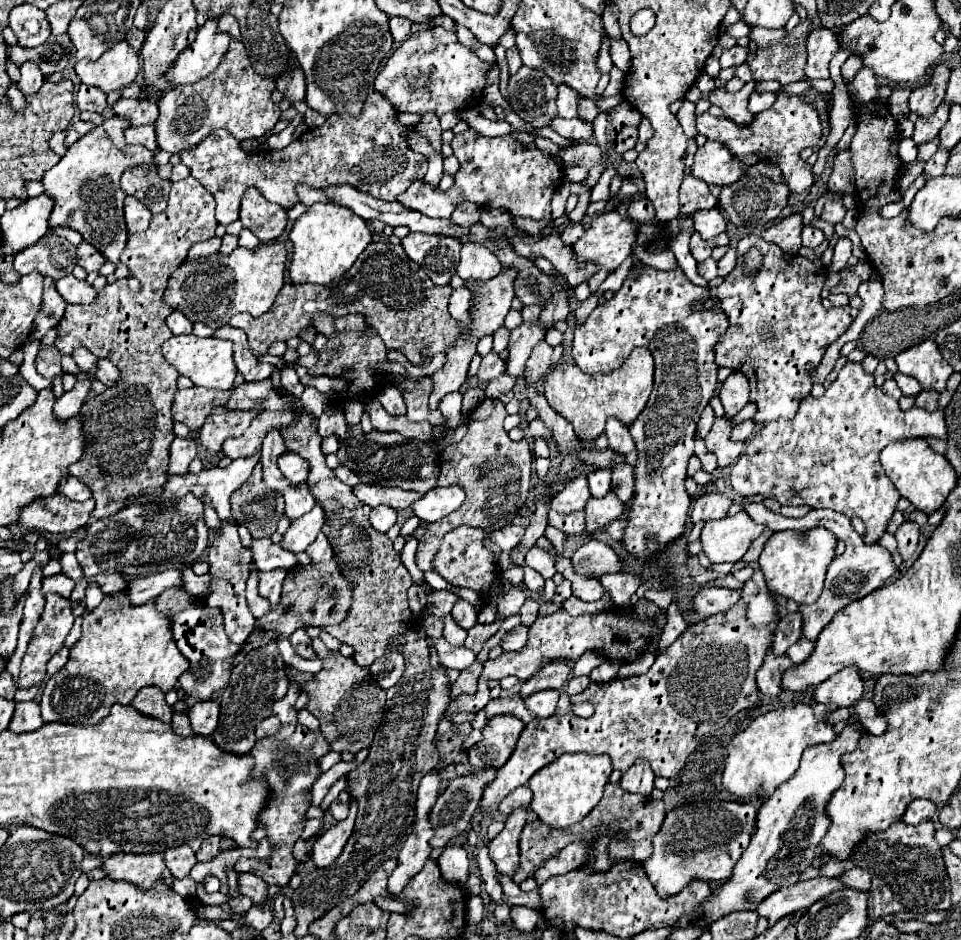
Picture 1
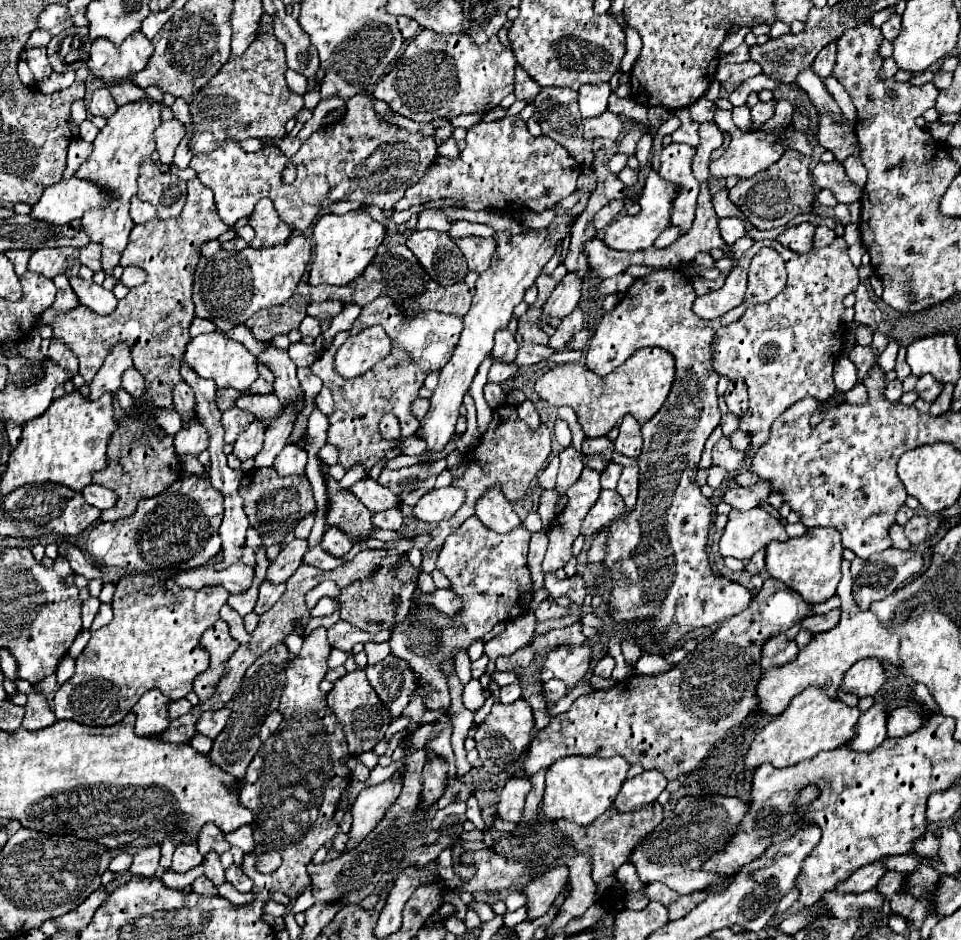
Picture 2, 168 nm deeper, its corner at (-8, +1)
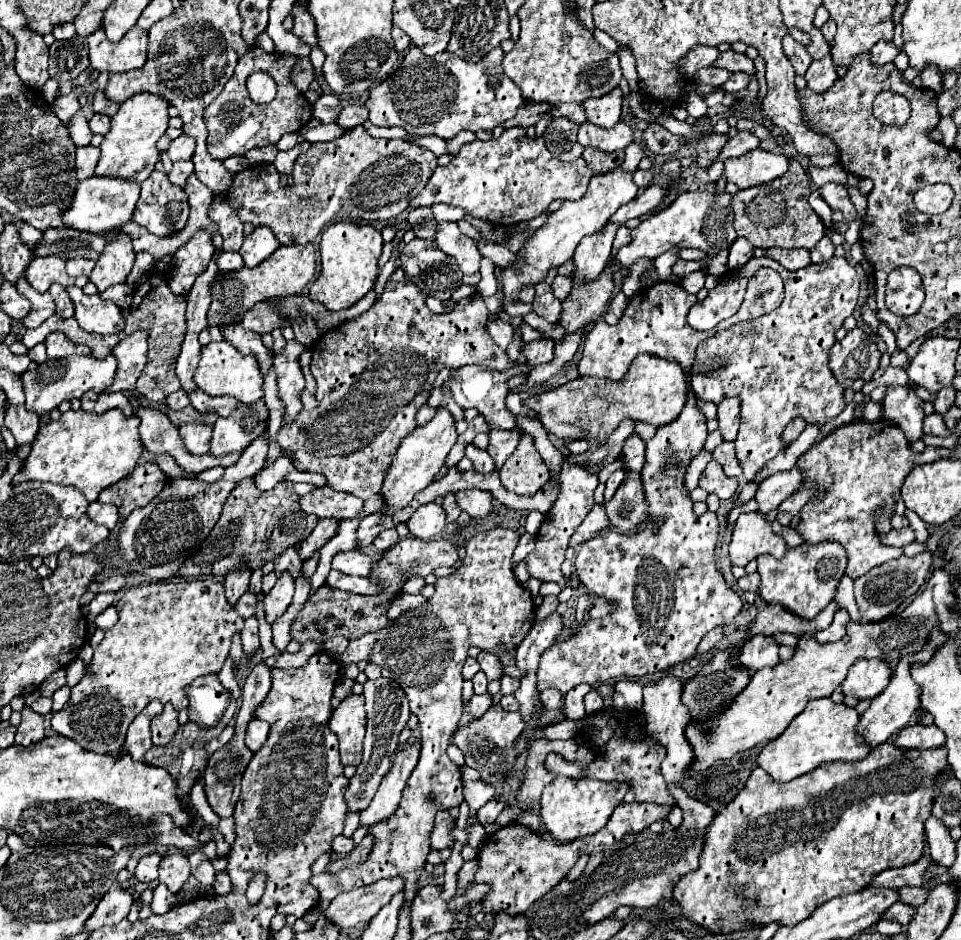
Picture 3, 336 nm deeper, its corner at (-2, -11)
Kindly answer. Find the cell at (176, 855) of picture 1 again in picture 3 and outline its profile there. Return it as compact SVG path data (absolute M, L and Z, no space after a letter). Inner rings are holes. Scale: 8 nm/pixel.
M183 855L163 857L159 865L159 881L167 885L171 893L177 893L189 877L189 861Z

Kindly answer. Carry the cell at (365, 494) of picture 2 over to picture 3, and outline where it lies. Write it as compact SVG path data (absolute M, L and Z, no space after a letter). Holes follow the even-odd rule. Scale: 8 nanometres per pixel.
M321 487L309 495L301 495L299 505L305 513L313 513L317 517L349 519L357 517L359 509L363 507L363 501L351 493L339 493L335 489Z

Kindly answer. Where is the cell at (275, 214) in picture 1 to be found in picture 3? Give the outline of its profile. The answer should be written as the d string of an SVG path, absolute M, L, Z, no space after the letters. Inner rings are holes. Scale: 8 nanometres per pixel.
M257 227L251 235L245 237L239 253L245 261L245 267L257 267L261 261L265 261L275 249L279 247L279 241L267 227Z

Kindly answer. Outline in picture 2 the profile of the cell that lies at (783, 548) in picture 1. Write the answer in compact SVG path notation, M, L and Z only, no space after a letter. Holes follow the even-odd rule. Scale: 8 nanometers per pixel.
M833 527L809 529L803 537L791 537L787 541L773 541L767 545L765 565L771 577L785 583L789 589L797 591L807 603L823 603L835 595L837 583L841 579L841 559L843 559L841 535Z

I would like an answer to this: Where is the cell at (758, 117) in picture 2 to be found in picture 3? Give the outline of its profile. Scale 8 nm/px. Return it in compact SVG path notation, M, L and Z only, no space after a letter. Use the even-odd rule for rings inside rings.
M737 133L733 139L727 141L727 145L721 149L719 157L715 161L727 161L729 157L741 157L743 153L757 149L759 147L759 139L751 133Z

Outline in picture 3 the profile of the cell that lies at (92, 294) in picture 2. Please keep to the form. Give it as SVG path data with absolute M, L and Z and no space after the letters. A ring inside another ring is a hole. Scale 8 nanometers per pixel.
M69 287L67 291L75 303L75 319L81 329L91 333L121 333L125 329L125 317L113 301L85 295L79 287Z

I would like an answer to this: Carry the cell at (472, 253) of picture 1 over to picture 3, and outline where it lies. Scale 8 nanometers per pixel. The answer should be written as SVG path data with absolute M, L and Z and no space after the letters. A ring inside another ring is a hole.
M439 221L437 223L437 235L435 235L435 243L437 247L455 257L461 271L471 275L479 271L479 261L481 261L481 253L477 251L477 245L471 237L463 235L457 227L457 223L451 221Z

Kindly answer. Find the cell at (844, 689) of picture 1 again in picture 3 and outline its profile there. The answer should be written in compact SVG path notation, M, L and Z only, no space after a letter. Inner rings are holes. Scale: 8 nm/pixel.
M857 659L843 681L843 695L875 699L889 685L891 673L883 659Z

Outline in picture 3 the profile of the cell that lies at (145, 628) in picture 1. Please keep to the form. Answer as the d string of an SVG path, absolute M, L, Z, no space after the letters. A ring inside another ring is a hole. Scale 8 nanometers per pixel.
M211 579L127 587L117 597L115 609L119 613L117 625L111 631L107 631L103 641L95 647L95 655L85 671L85 677L79 685L71 687L69 703L61 711L53 713L51 719L51 725L59 735L77 741L85 751L103 755L113 755L121 749L127 735L127 727L149 701L171 701L177 711L185 709L189 705L185 687L199 675L217 675L227 659L233 635L241 633L243 629L243 619L227 603L223 585Z

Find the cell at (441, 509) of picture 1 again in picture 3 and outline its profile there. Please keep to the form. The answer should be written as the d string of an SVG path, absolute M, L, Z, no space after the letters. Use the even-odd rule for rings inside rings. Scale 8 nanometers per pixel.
M437 503L421 505L411 515L411 519L407 521L407 527L409 527L413 537L429 541L429 539L433 539L435 535L439 535L443 531L443 527L445 527L445 511Z

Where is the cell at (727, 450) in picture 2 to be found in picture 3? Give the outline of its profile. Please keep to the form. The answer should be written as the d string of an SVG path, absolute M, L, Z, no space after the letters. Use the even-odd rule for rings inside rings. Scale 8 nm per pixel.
M709 461L699 477L699 487L705 489L707 493L717 495L721 501L731 499L737 493L737 485L739 485L737 479L727 477L717 461Z

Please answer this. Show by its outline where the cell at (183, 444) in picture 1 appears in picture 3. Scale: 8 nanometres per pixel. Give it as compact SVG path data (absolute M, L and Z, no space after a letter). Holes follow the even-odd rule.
M191 421L191 423L179 427L179 433L181 433L183 441L185 441L185 447L193 455L205 455L205 453L209 453L211 431L213 431L213 425L199 423L199 421Z

